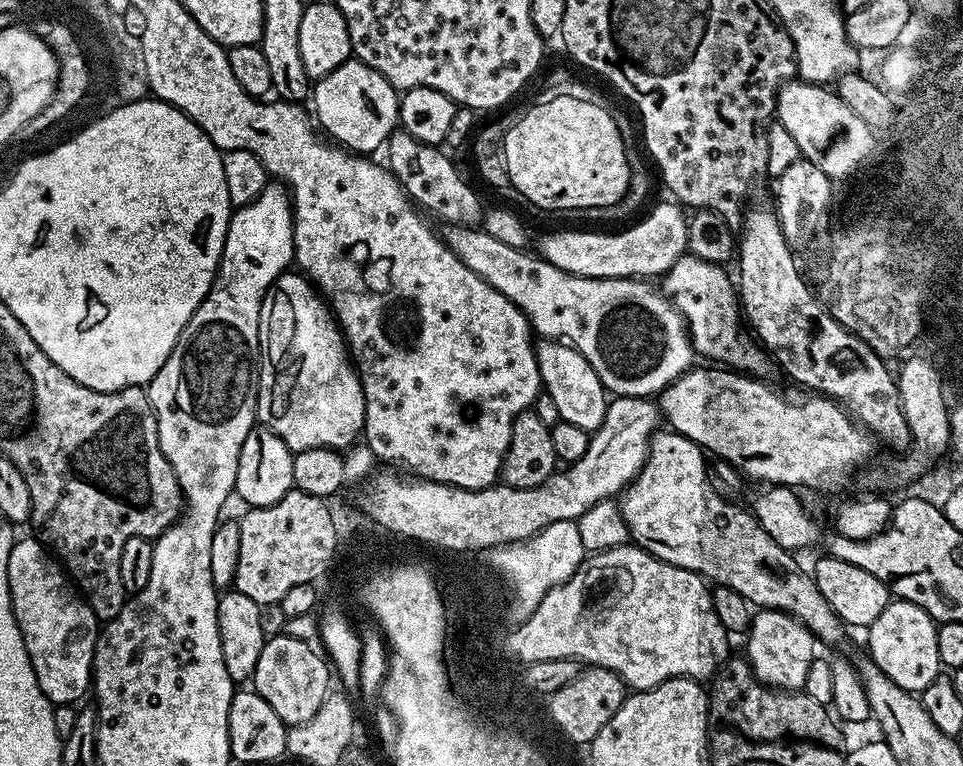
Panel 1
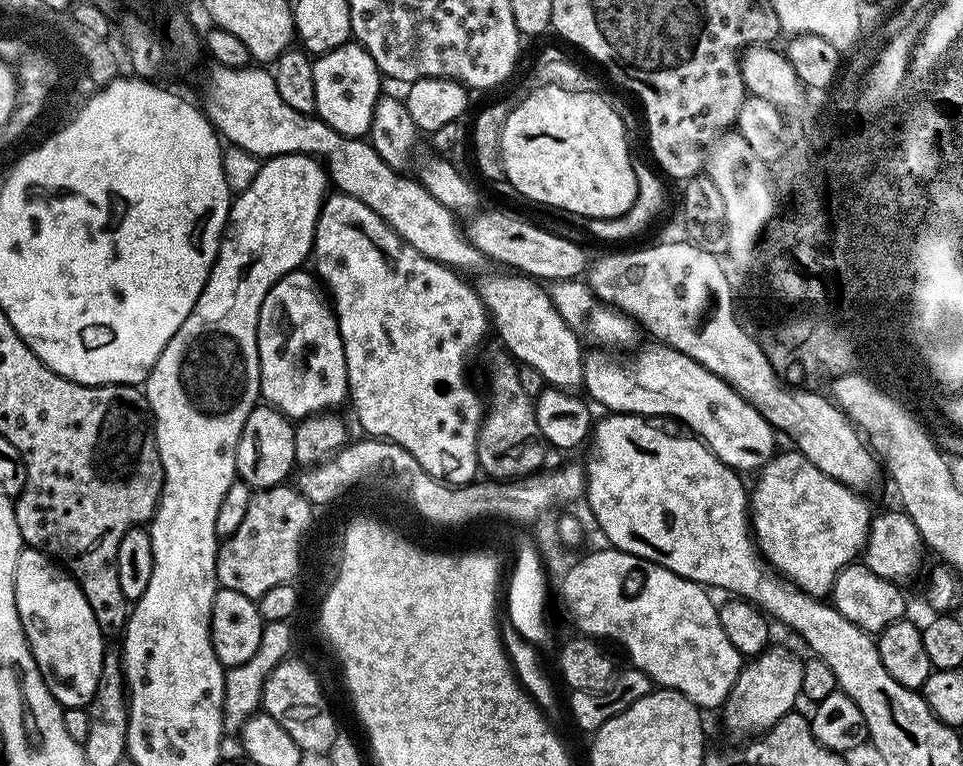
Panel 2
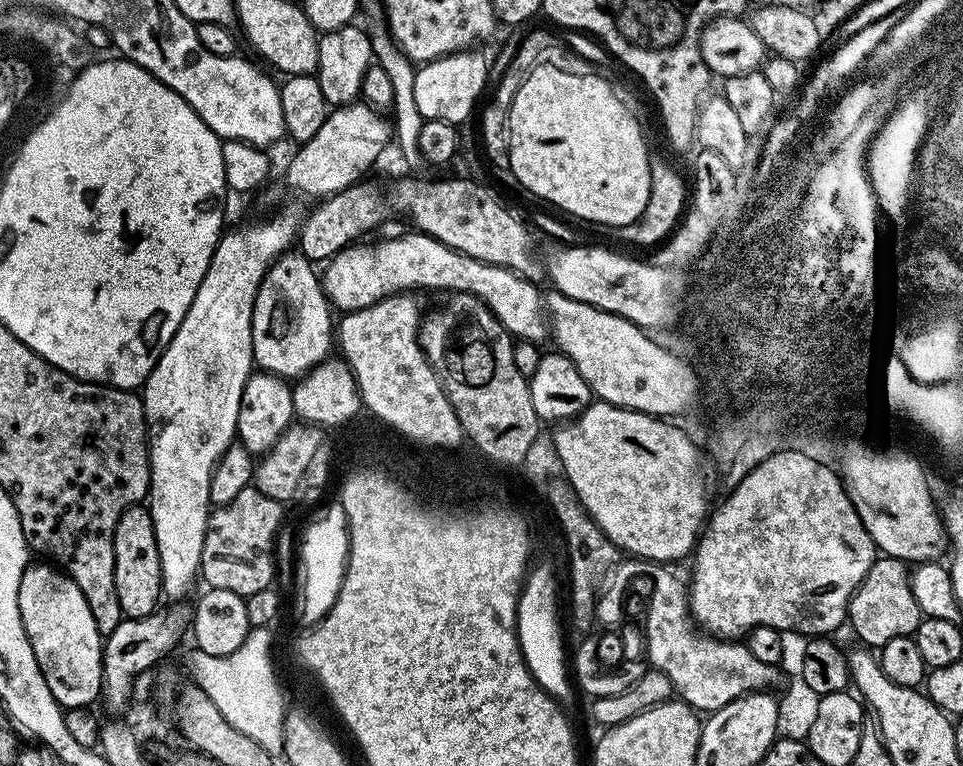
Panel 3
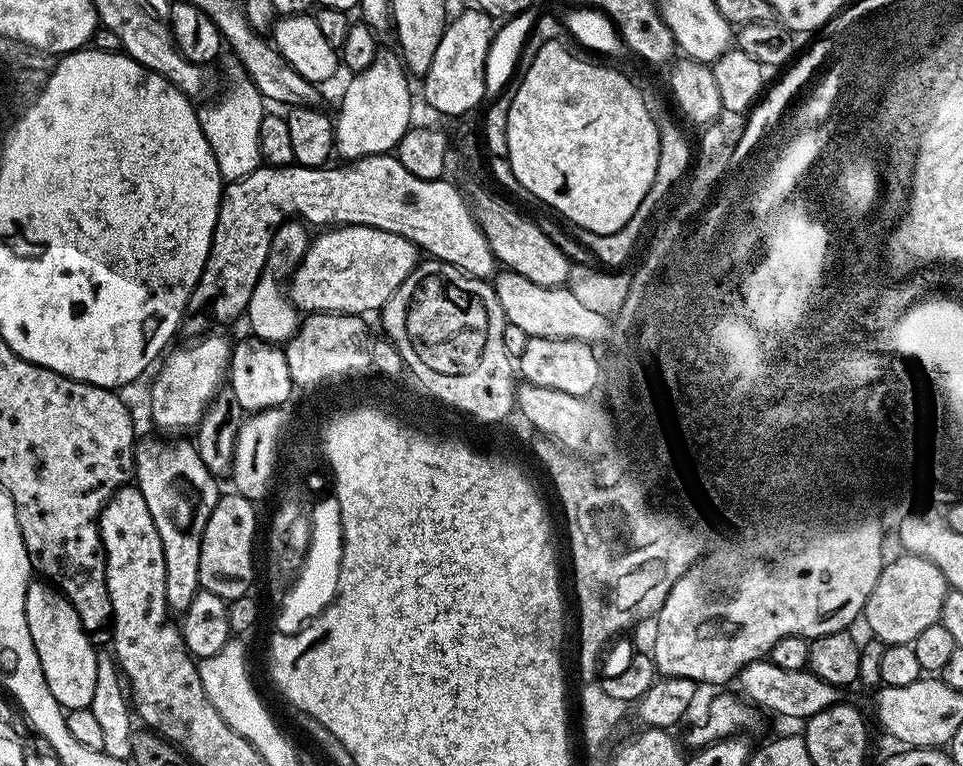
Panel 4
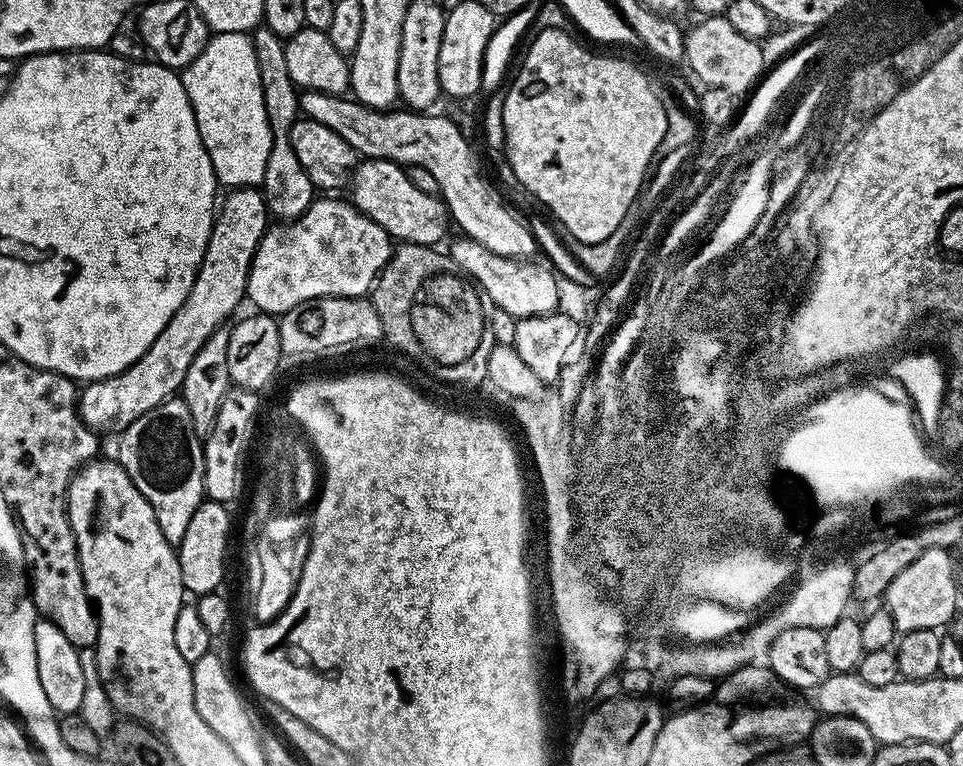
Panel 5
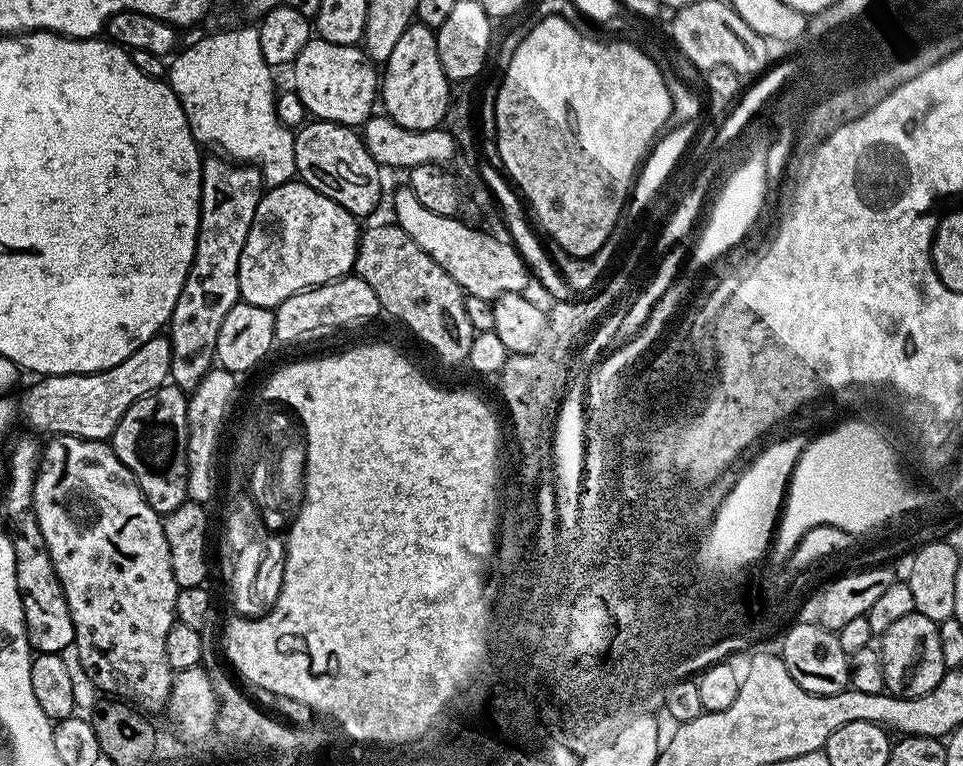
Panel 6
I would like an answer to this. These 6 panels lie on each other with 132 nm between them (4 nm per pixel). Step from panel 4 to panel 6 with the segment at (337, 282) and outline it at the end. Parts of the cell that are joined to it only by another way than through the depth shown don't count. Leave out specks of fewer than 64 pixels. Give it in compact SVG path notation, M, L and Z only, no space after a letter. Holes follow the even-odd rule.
M299 178L287 180L282 186L268 188L260 197L258 210L254 210L254 222L242 246L242 258L238 262L240 300L245 304L274 310L294 294L349 275L356 266L361 231L361 221L352 216L350 210L338 206L334 198L318 194L318 190Z

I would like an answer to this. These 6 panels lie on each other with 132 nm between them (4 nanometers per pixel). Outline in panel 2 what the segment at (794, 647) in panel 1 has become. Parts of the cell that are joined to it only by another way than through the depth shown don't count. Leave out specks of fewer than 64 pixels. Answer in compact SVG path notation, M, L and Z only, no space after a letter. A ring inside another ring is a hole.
M769 646L759 656L749 659L741 667L732 693L722 705L725 726L732 728L734 735L743 738L752 738L773 728L786 713L797 707L796 699L799 701L802 696L803 669L801 657L775 646Z

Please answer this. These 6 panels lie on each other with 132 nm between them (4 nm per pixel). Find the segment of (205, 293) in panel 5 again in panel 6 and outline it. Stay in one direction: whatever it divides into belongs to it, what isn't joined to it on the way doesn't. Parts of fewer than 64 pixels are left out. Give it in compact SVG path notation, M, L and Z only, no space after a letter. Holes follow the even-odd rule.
M164 334L154 335L138 350L134 350L130 358L104 372L79 372L37 379L37 384L26 389L20 400L20 416L30 427L37 428L32 429L37 433L107 441L122 414L126 414L126 410L130 410L138 398L169 383L171 361L171 340Z

